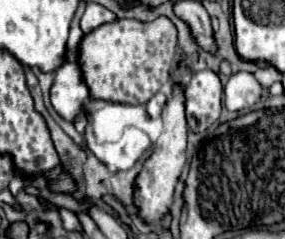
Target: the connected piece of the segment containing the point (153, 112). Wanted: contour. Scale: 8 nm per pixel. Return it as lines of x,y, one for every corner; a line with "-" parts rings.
157,91
149,101
147,101
147,113
153,117
153,119
157,119
159,115
161,115
161,109
163,109
163,105
165,105
165,101
167,101
167,95
163,93
163,91

